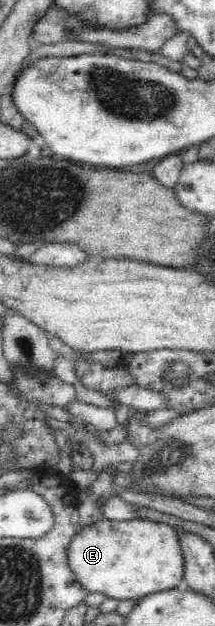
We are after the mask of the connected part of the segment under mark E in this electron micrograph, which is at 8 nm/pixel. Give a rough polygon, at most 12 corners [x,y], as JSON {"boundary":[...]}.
{"boundary":[[79,525],[67,565],[87,592],[138,600],[181,587],[173,526]]}

